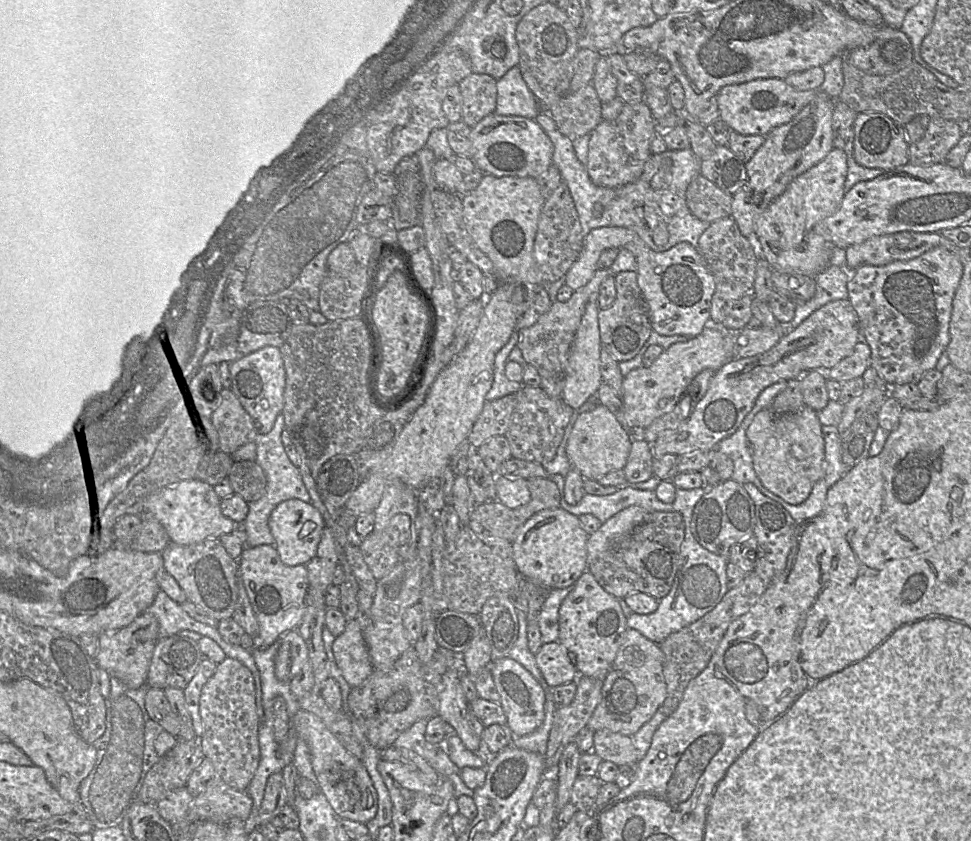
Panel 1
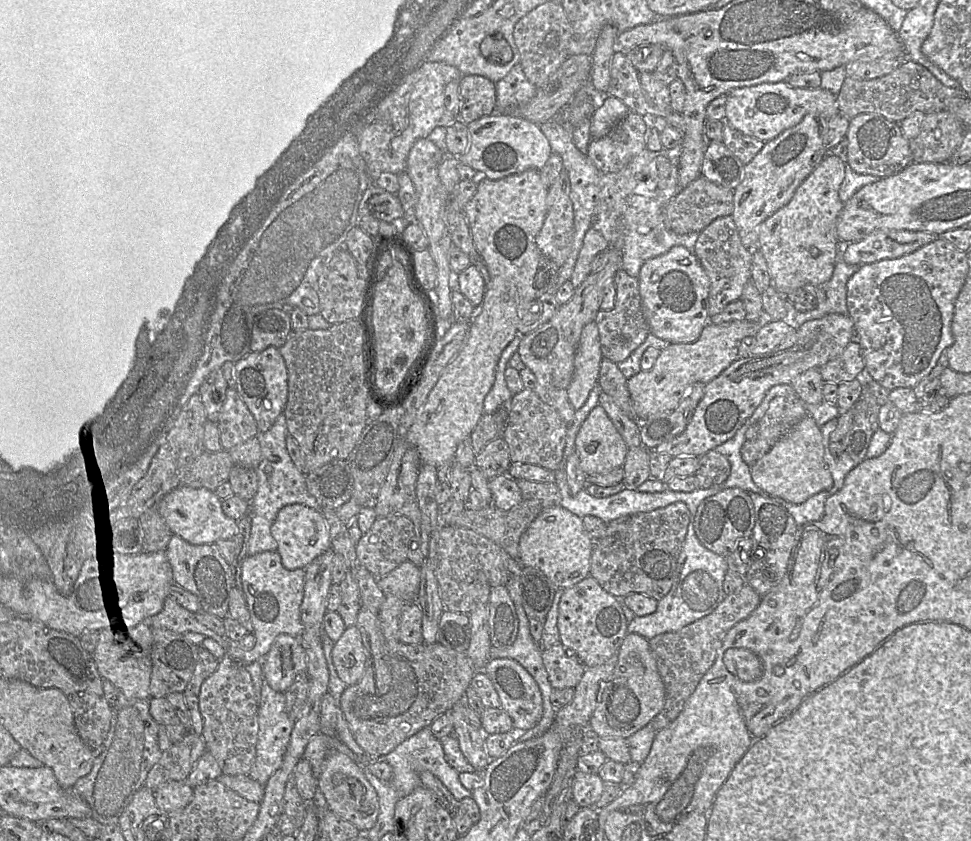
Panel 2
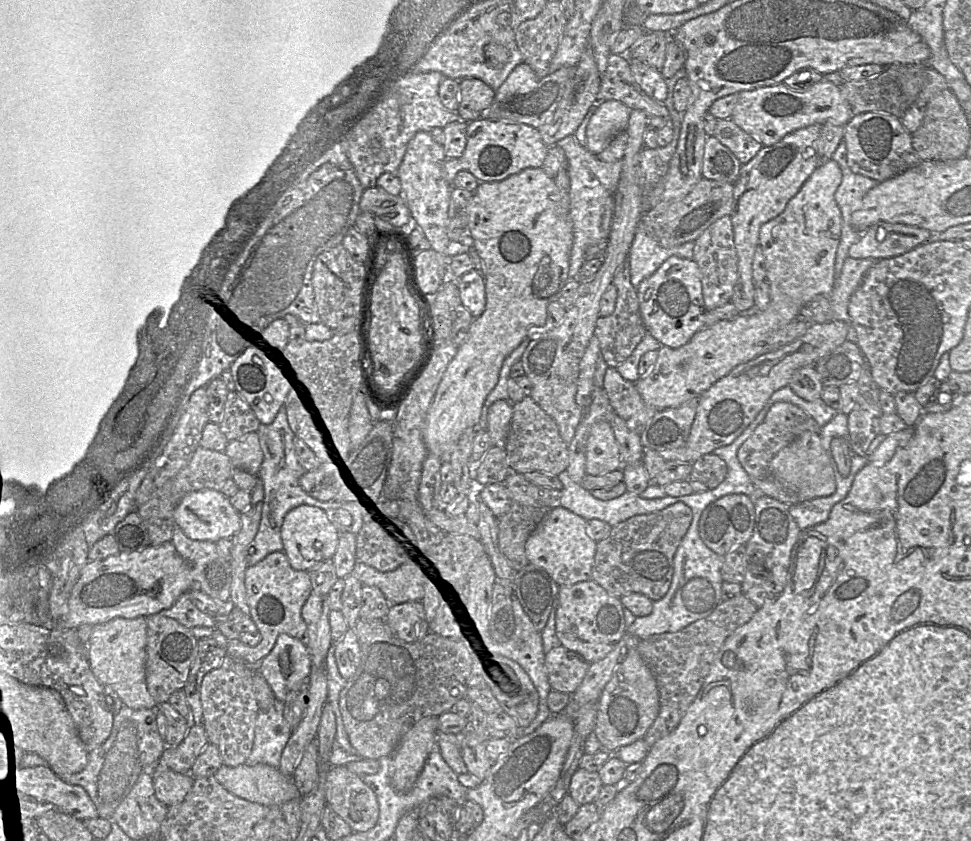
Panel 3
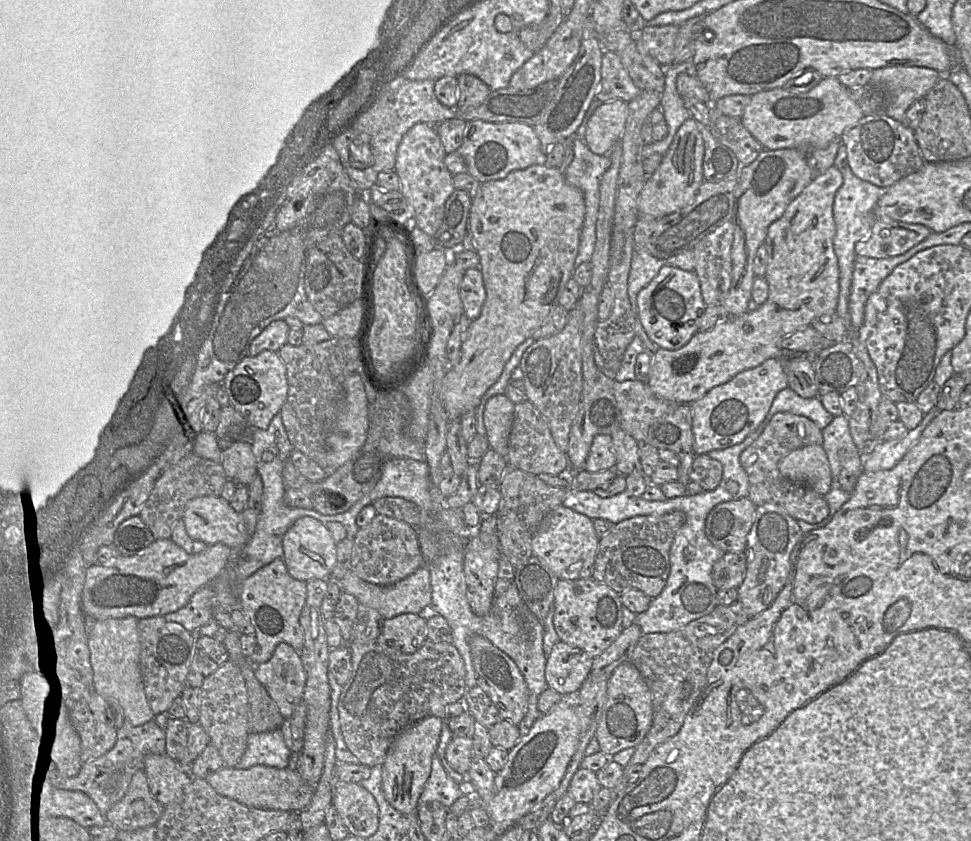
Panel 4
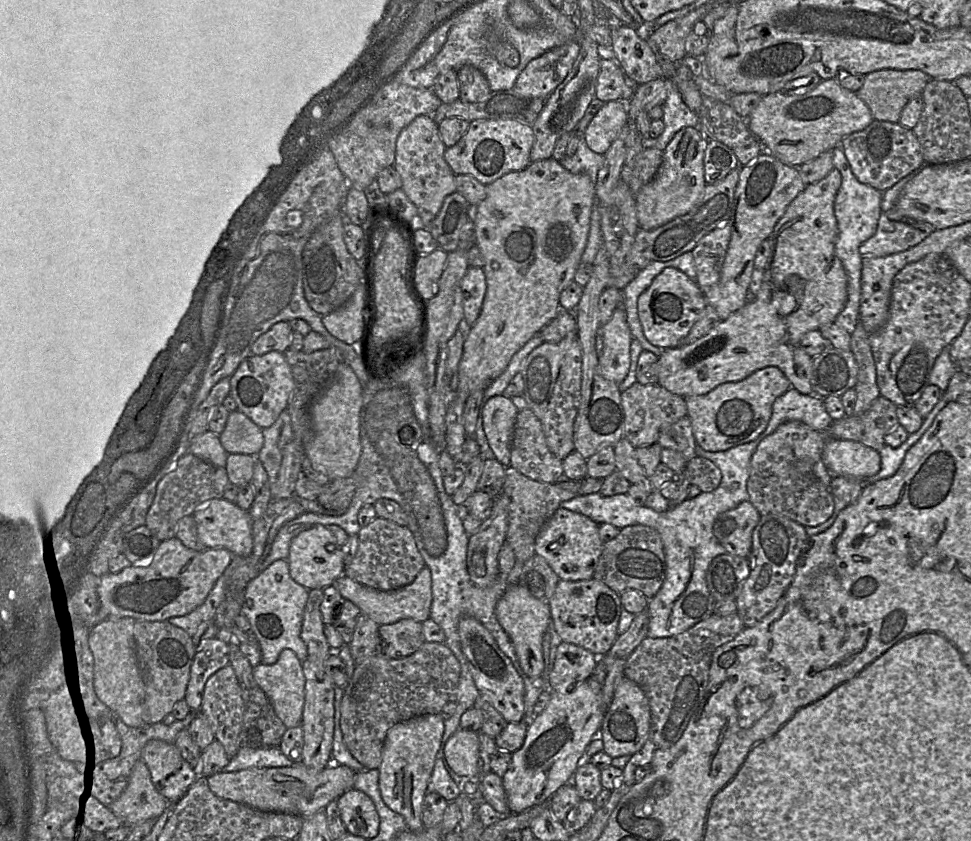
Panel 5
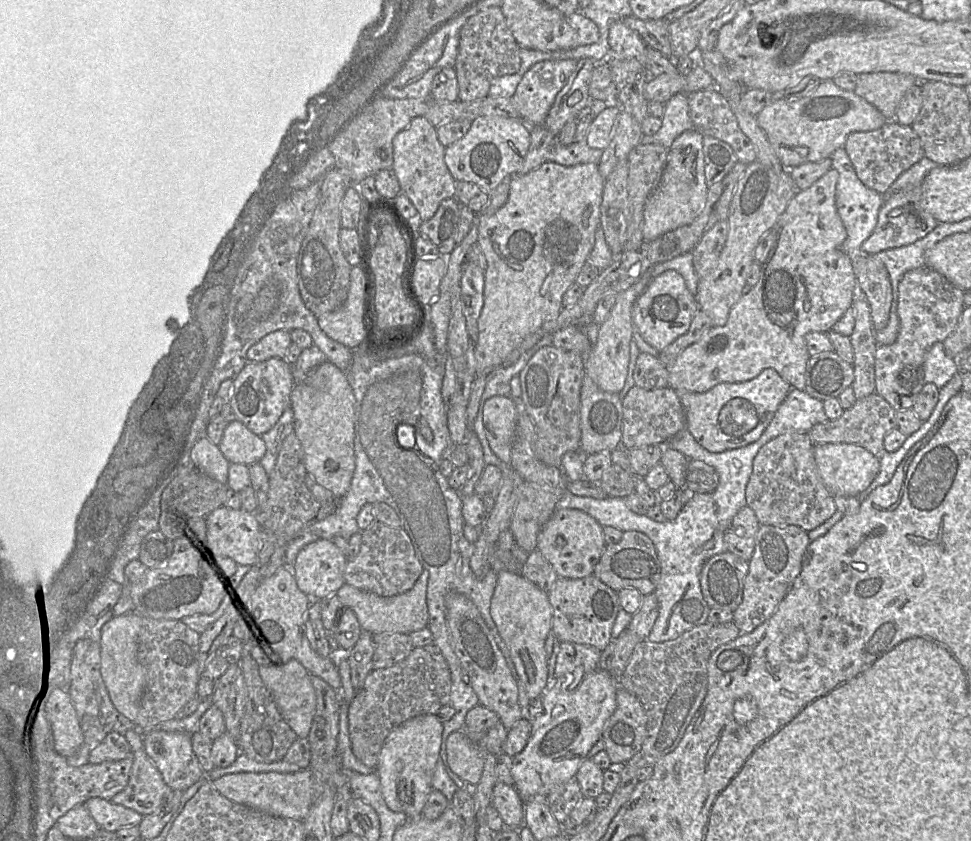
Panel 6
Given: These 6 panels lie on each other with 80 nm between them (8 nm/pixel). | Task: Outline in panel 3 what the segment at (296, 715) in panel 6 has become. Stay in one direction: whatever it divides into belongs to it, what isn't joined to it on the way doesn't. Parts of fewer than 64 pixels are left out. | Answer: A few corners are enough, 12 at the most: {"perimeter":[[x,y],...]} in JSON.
{"perimeter":[[280,634],[257,667],[284,703],[307,683],[312,662],[304,640]]}

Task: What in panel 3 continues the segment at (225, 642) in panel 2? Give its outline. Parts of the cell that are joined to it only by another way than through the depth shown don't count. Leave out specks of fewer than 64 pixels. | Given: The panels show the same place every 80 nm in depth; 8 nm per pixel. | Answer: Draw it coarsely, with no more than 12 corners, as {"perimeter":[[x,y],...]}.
{"perimeter":[[189,591],[157,614],[175,619],[187,629],[215,628],[216,621],[201,612]]}

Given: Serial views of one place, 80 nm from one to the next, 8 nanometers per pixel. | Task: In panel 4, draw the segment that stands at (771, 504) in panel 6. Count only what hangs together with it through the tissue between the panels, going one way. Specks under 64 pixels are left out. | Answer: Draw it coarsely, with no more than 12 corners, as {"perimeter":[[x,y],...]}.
{"perimeter":[[776,413],[740,455],[748,498],[796,520],[829,514],[823,495],[785,478],[790,452],[823,445],[811,419]]}

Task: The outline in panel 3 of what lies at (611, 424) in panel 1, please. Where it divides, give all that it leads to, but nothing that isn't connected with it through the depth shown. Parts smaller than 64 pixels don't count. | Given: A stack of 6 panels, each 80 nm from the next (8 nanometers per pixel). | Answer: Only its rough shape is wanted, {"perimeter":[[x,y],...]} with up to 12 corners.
{"perimeter":[[595,422],[586,443],[586,473],[623,467],[611,424]]}

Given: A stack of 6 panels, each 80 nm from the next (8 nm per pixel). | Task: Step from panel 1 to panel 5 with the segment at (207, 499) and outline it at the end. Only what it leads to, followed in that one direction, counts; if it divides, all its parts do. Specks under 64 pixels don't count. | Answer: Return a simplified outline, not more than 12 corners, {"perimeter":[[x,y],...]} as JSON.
{"perimeter":[[226,499],[194,511],[199,540],[235,557],[252,554],[254,520]]}

